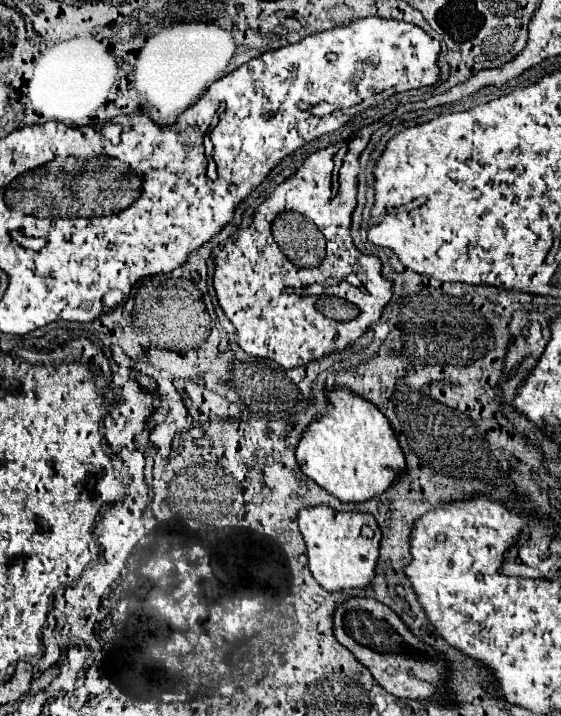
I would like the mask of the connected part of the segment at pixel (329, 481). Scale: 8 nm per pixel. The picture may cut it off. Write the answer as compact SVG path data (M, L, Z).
M326 388L326 400L330 410L312 420L302 432L296 446L296 460L308 478L312 478L340 502L366 502L394 484L394 476L404 470L404 454L386 416L370 400L358 396L348 388Z

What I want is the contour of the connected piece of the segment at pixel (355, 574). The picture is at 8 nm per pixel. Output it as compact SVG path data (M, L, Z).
M330 506L302 508L298 512L298 528L306 544L308 568L322 588L334 592L366 588L366 584L370 584L382 536L372 514L338 512L332 510Z

